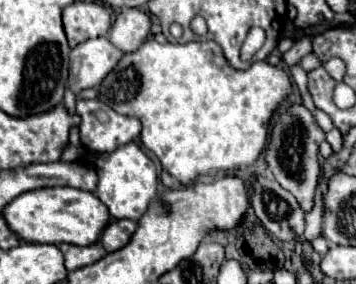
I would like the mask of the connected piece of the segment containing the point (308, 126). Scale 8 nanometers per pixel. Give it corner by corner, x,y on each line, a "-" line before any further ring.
291,106
289,110
279,112
277,122
271,132
271,142
267,150
267,164
269,170
273,172
275,180
289,190
299,202
301,208
307,212
313,206
313,196
315,196
315,186
321,174
321,166
317,162
317,152
319,144
325,140
325,132
317,126
315,118
305,106

